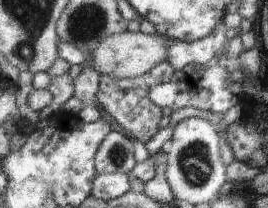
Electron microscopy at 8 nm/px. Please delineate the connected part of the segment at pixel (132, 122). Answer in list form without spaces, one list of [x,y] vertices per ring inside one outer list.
[[[165,61],[156,70],[137,78],[116,79],[111,74],[101,74],[101,92],[99,92],[97,104],[101,107],[106,117],[110,117],[116,123],[132,134],[142,143],[151,142],[162,127],[168,124],[164,118],[165,110],[161,108],[152,98],[151,91],[157,84],[163,84],[175,79],[175,67]]]

